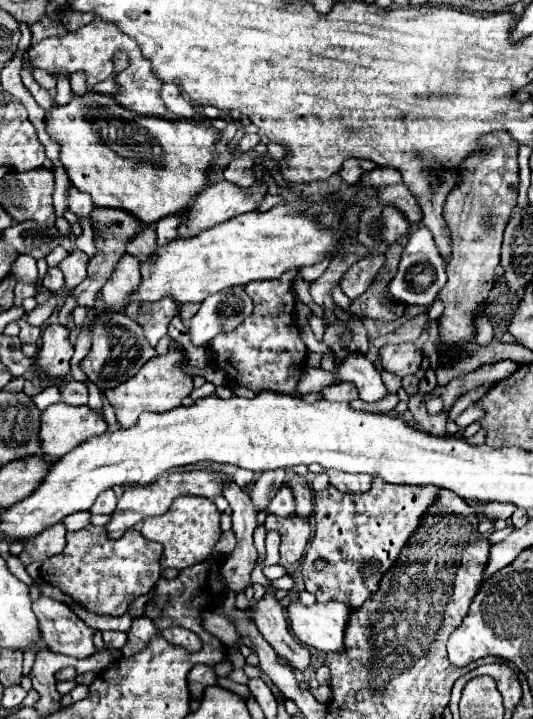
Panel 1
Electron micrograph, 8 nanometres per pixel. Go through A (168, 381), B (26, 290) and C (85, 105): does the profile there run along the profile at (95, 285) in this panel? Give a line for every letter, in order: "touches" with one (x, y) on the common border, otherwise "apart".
A: apart
B: apart
C: touches (121, 210)

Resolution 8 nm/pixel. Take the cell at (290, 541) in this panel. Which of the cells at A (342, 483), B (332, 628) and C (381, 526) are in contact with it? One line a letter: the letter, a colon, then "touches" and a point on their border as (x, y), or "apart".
A: apart
B: apart
C: touches (309, 542)

